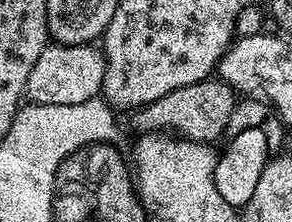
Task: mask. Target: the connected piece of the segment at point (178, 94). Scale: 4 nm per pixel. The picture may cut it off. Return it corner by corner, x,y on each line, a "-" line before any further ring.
209,79
190,83
190,87
178,87
178,91
170,91
170,95
162,95
162,99
154,99
154,103
143,105
131,114
132,125
141,134
153,131
167,131
177,137
185,137
187,141
203,141
216,143
220,136
225,136
228,120
234,114
238,102
236,90
231,89
225,81

